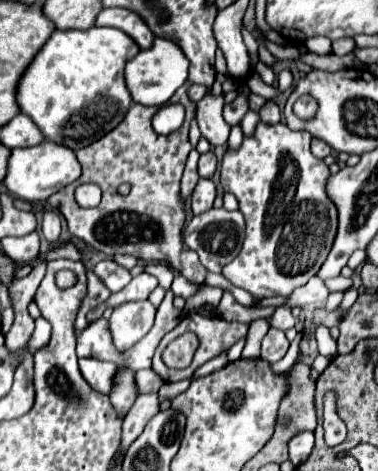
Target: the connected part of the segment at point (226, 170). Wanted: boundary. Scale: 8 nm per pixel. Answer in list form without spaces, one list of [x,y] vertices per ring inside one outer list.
[[[257,123],[251,137],[245,137],[239,149],[227,149],[221,161],[221,185],[239,201],[239,211],[245,215],[247,237],[243,251],[223,267],[223,275],[237,287],[255,297],[291,295],[317,275],[327,259],[337,235],[337,207],[329,199],[325,185],[331,177],[329,167],[309,149],[311,135],[307,131],[291,131],[285,123]]]

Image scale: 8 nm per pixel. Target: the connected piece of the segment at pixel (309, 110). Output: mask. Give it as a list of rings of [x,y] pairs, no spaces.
[[[303,95],[303,97],[297,101],[297,115],[307,119],[307,117],[315,115],[315,107],[317,107],[315,99],[311,99],[309,95]]]

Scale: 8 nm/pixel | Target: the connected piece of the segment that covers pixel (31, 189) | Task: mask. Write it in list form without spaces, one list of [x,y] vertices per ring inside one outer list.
[[[41,141],[35,147],[19,147],[11,151],[3,185],[17,199],[23,199],[29,203],[45,203],[51,197],[51,193],[57,193],[59,189],[67,187],[69,183],[79,179],[79,175],[81,175],[81,167],[71,149],[59,147],[57,143],[51,143],[51,141]]]

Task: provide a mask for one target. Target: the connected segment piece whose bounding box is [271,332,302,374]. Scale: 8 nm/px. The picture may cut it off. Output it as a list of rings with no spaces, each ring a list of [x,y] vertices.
[[[298,332],[295,339],[290,343],[289,349],[285,357],[283,357],[283,359],[281,359],[278,362],[271,364],[272,371],[275,374],[281,374],[290,369],[294,365],[298,357],[299,344],[301,339],[302,339],[302,333]]]

